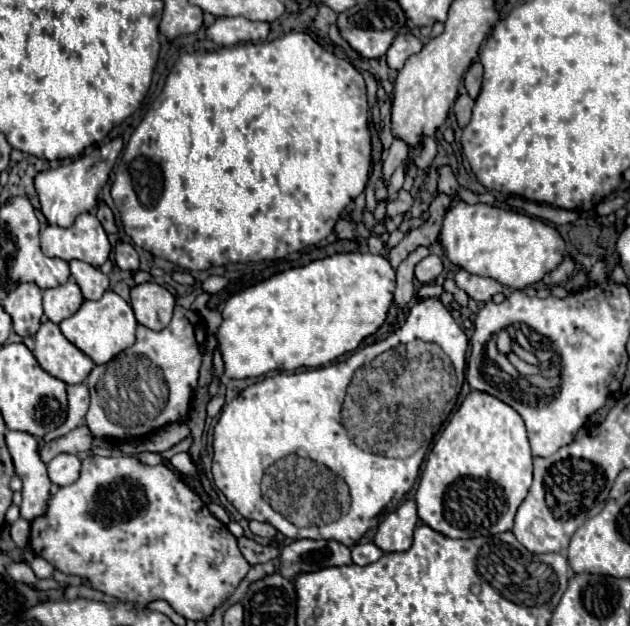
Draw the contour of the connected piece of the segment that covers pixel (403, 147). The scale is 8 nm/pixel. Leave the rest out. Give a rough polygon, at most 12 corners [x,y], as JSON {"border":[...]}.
{"border":[[394,138],[384,162],[384,180],[388,182],[394,168],[408,160],[410,146]]}

